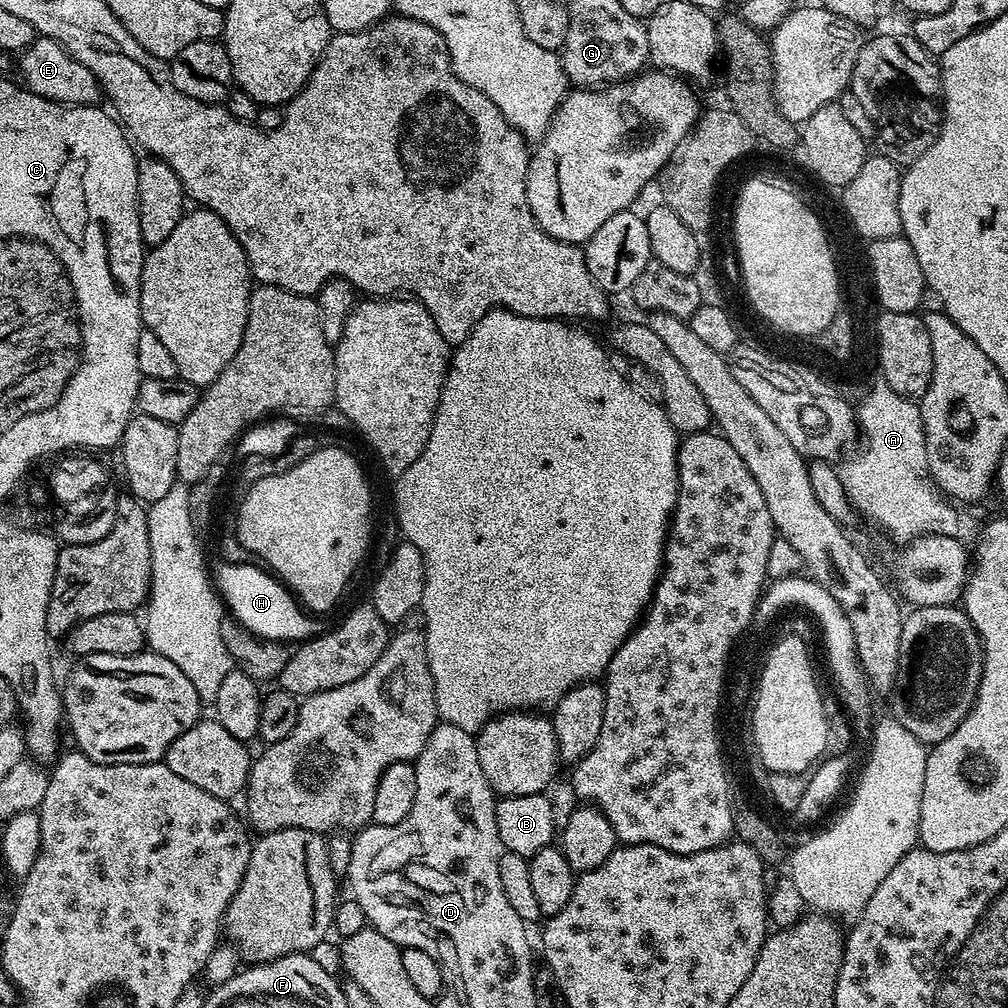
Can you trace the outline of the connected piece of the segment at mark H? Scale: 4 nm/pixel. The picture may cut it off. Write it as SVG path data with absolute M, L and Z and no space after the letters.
M220 562L217 565L217 568L215 565L211 569L210 575L221 601L234 619L256 636L281 642L293 642L292 640L303 642L321 635L322 627L320 628L319 622L316 621L319 619L309 615L298 603L295 595L271 571L252 562L246 564Z

